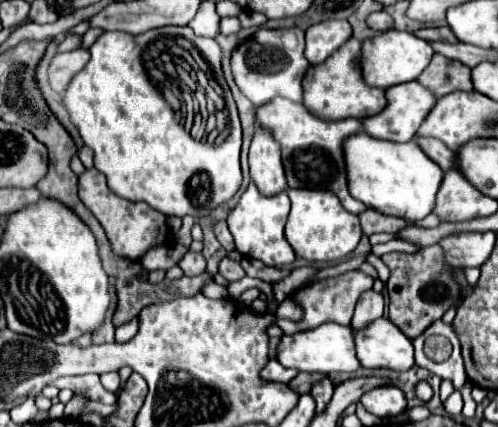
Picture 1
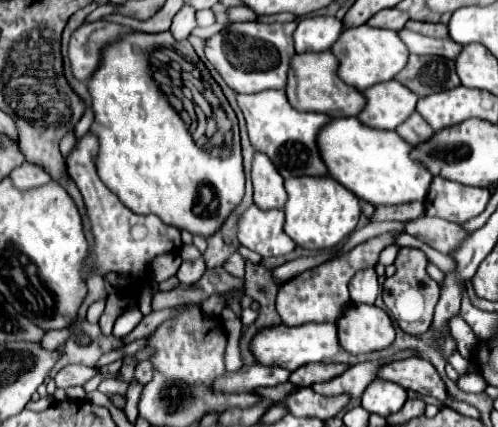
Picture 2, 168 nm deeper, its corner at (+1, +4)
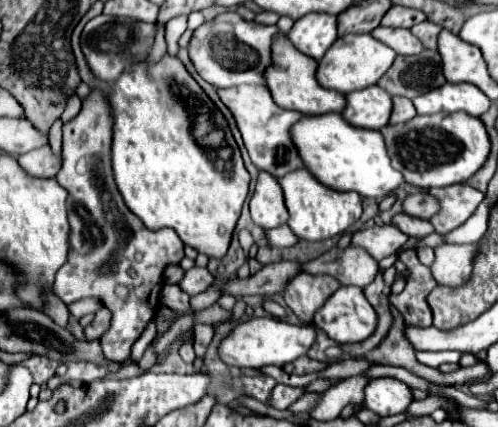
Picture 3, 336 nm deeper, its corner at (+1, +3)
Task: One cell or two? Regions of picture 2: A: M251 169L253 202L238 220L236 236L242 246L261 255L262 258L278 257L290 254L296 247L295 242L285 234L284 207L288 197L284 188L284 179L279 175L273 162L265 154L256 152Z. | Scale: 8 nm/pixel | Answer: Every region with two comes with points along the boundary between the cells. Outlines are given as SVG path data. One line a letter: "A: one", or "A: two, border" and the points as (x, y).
A: two, border (253, 205), (262, 210), (283, 209)

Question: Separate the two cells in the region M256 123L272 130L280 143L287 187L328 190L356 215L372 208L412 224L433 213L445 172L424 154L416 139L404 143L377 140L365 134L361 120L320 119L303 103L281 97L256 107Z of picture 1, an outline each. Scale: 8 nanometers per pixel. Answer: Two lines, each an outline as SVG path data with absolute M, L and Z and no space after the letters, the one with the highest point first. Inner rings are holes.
M278 97L264 106L256 107L256 123L272 130L277 142L280 143L287 187L328 190L338 197L342 207L351 214L357 215L367 209L366 205L350 194L344 155L344 141L363 131L361 120L346 118L327 121L312 114L303 103Z
M361 131L344 141L348 189L356 200L380 214L417 223L433 213L436 195L445 172L420 149L416 139L409 142L377 140Z

